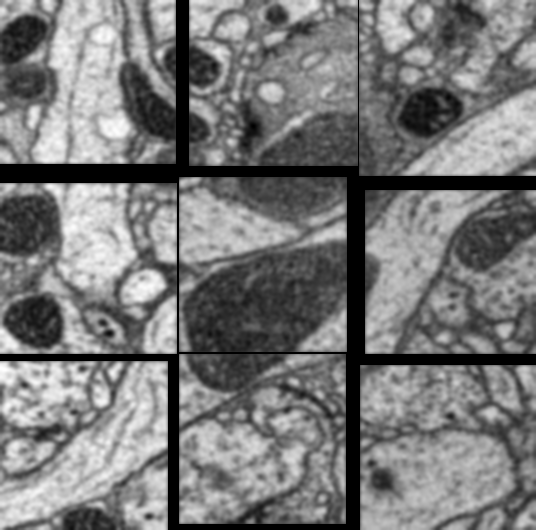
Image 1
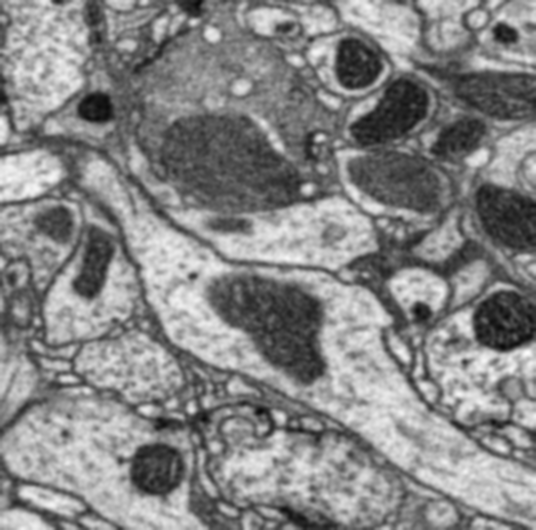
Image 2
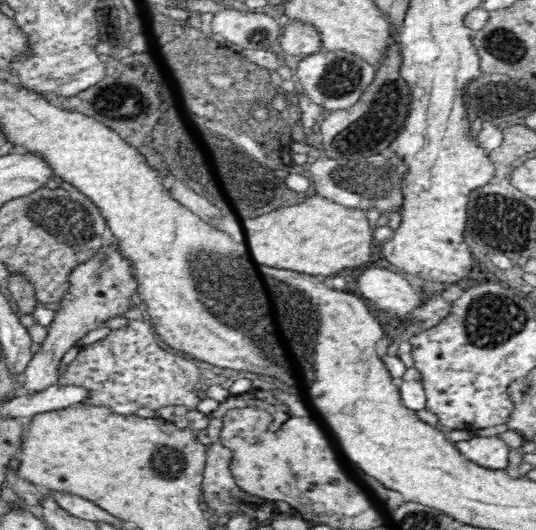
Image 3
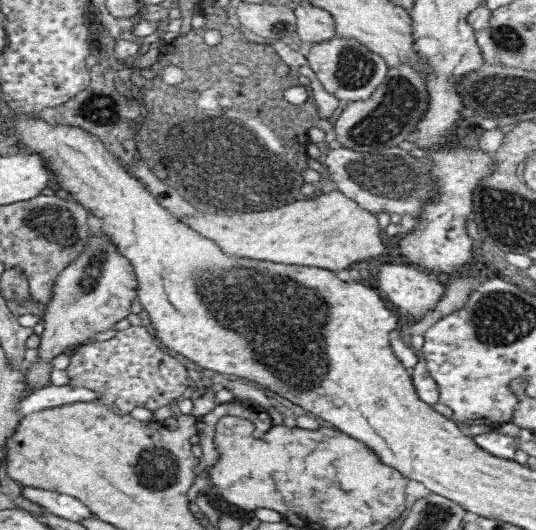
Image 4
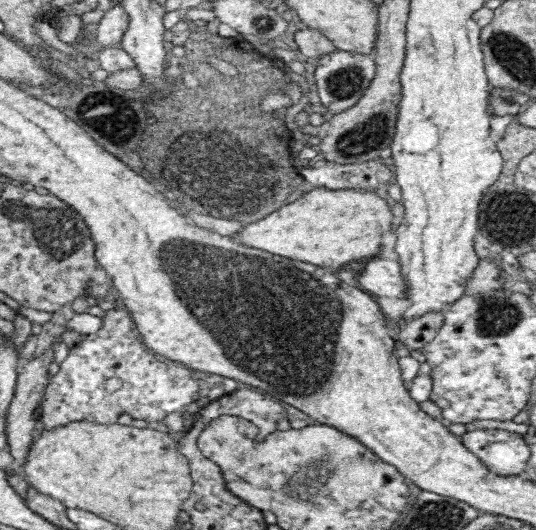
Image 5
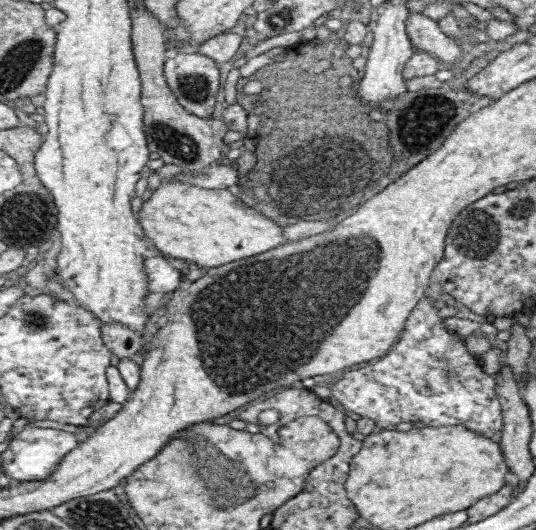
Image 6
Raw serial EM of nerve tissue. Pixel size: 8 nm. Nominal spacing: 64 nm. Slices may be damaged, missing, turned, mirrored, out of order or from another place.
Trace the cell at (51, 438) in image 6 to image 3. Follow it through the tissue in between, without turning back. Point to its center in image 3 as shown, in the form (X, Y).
(493, 452)

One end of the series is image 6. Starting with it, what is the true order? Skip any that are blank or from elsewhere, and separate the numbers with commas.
6, 5, 1, 3, 4, 2

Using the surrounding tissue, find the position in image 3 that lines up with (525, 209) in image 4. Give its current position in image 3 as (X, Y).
(518, 213)

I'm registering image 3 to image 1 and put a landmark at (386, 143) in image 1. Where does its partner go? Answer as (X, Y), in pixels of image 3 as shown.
(168, 135)

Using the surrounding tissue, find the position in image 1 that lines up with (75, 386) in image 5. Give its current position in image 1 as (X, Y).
(462, 397)

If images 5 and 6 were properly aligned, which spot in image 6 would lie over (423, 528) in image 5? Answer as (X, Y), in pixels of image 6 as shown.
(112, 528)

